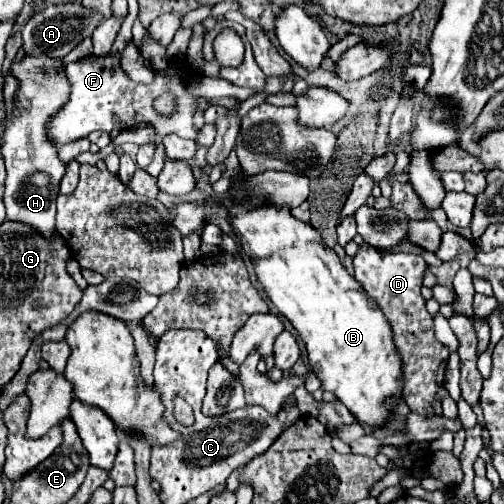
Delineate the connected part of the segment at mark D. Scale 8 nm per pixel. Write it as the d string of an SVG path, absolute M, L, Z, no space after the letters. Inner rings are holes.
M362 245L354 255L356 281L378 303L378 307L392 325L394 345L402 357L404 399L412 413L434 417L434 399L440 387L444 387L450 351L434 337L432 315L426 311L424 299L420 295L422 275L426 267L428 265L420 255L402 251L380 251L370 245Z

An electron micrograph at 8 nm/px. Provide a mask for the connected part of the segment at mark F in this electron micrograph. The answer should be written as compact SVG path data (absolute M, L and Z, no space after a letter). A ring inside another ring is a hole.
M86 57L74 63L66 65L66 75L70 81L70 99L50 117L46 125L46 137L52 145L62 147L70 141L88 137L92 131L112 131L112 113L120 117L120 127L130 129L140 123L150 123L156 127L158 139L155 140L155 155L148 166L148 173L158 177L164 166L166 155L162 144L162 137L170 133L176 133L180 137L196 139L194 125L192 125L192 115L196 113L196 99L186 91L186 83L190 77L184 79L174 79L170 83L164 81L164 71L158 71L154 75L152 85L140 85L128 79L128 75L122 71L120 61L116 57ZM170 93L176 97L176 111L170 115L160 115L154 109L154 99Z

